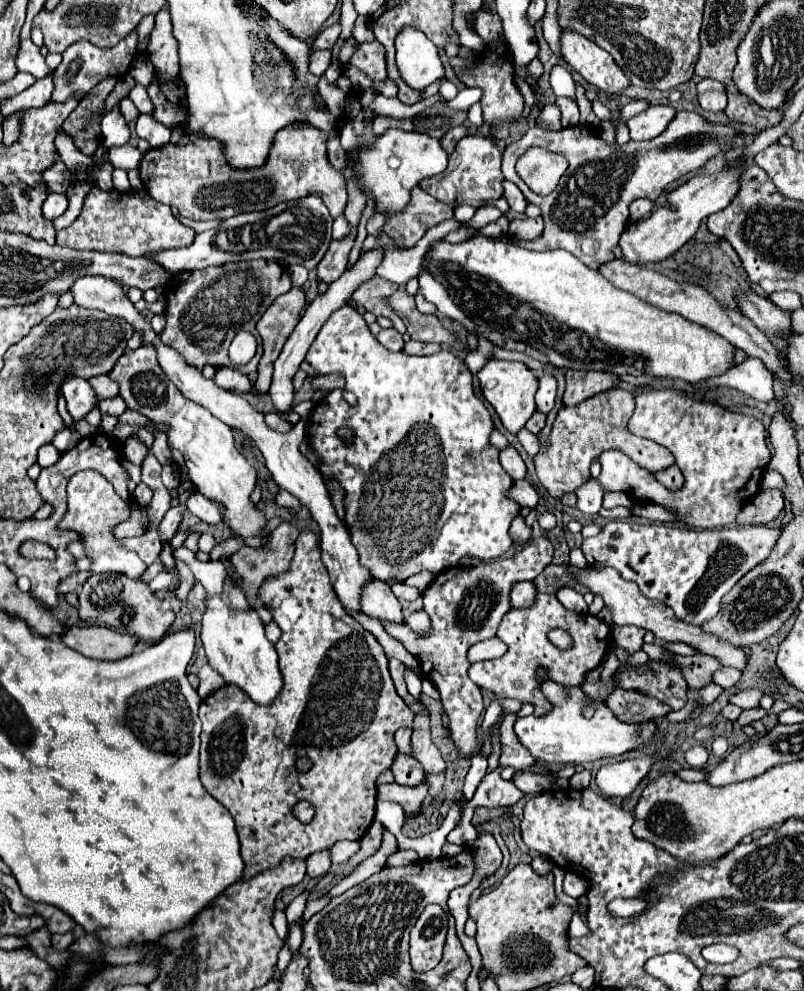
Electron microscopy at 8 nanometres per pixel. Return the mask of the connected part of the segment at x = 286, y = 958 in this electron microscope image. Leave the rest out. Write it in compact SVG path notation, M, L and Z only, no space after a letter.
M288 934L285 937L284 945L282 949L279 951L279 961L277 961L277 967L279 967L279 973L283 975L283 971L285 971L285 967L289 965L289 961L291 961L291 957L293 957L293 953L291 953L291 949L289 949L289 943L287 942Z

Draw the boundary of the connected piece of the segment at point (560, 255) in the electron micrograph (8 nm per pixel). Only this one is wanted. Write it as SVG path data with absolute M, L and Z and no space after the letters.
M473 237L463 243L451 245L437 241L427 257L429 273L451 289L451 297L471 321L483 327L493 327L499 333L523 341L549 357L557 367L571 367L583 371L607 371L615 375L651 375L665 379L681 379L697 385L711 377L723 375L735 367L735 347L721 335L667 313L647 301L625 293L603 279L599 271L589 269L571 253L559 251L527 251L509 241L493 241L489 237Z

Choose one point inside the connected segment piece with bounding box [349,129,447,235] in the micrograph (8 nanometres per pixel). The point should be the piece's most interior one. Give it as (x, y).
(399, 161)

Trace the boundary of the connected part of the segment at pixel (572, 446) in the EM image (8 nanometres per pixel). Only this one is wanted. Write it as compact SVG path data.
M613 387L599 395L593 395L575 407L559 407L551 425L551 433L545 437L545 445L533 457L537 477L551 497L559 499L561 495L573 493L577 487L581 487L591 477L589 473L591 461L609 449L621 449L651 473L663 471L675 463L673 455L665 447L635 437L627 431L627 421L633 409L635 409L633 393L621 387Z

